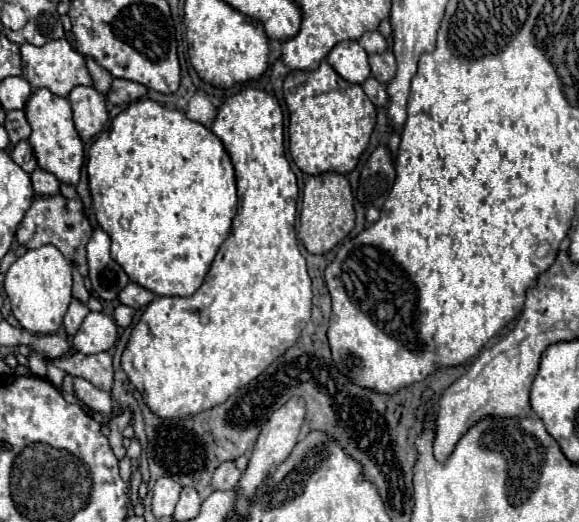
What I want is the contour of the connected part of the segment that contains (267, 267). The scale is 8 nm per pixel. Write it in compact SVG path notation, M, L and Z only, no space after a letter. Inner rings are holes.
M246 87L238 95L228 97L222 107L218 109L218 117L212 125L212 133L222 141L224 149L228 151L234 171L236 171L236 187L238 187L238 213L232 221L232 229L228 239L222 243L202 287L190 295L190 297L156 297L148 303L146 311L142 313L140 321L134 325L130 339L124 352L122 353L122 369L128 375L128 381L142 393L144 403L150 407L150 411L162 419L184 419L202 411L208 411L216 405L222 405L230 395L234 395L240 387L244 387L248 381L256 379L278 355L284 355L288 347L296 343L300 337L300 330L310 321L310 307L312 307L312 287L310 287L310 277L306 273L306 259L298 251L296 243L296 233L294 233L294 221L296 221L296 199L298 199L298 185L296 177L290 169L290 163L284 153L284 117L282 109L276 97L266 95L262 89Z

